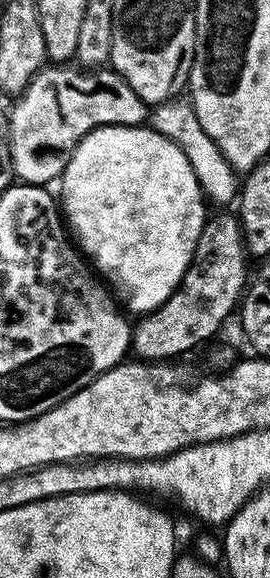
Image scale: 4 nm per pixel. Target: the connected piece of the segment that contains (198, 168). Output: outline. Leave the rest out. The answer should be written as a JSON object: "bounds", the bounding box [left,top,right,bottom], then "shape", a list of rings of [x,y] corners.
{"bounds":[149,99,240,207],"shape":[[[176,99],[167,102],[166,105],[154,106],[149,117],[150,128],[157,130],[161,135],[165,135],[173,143],[177,143],[177,147],[181,147],[185,159],[189,159],[189,163],[197,175],[199,186],[203,188],[204,198],[212,206],[214,206],[213,204],[219,205],[215,207],[230,206],[227,204],[230,201],[232,204],[240,192],[240,178],[225,159],[225,155],[221,155],[217,143],[213,143],[213,139],[209,139],[209,135],[205,135],[201,123],[197,123],[197,115],[191,110],[190,104],[183,102],[182,105],[181,102],[182,100]]]}

